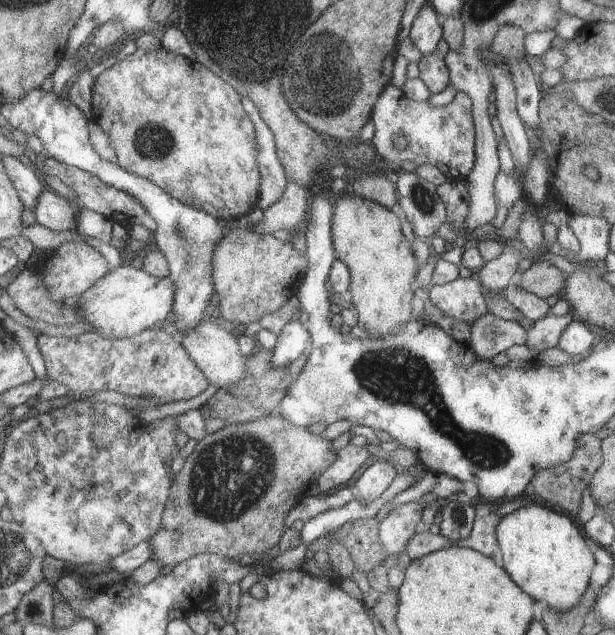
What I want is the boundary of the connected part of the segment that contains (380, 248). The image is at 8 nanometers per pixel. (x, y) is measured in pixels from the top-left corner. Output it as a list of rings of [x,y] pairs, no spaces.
[[[357,194],[353,198],[337,198],[335,200],[335,218],[333,218],[333,240],[335,250],[339,254],[339,260],[345,262],[351,270],[351,304],[359,310],[359,326],[373,336],[385,336],[391,334],[393,328],[399,328],[407,322],[413,322],[415,318],[415,302],[413,300],[413,280],[417,276],[419,262],[413,254],[411,242],[403,236],[403,214],[397,210],[389,210],[377,202],[367,202],[359,198]]]

